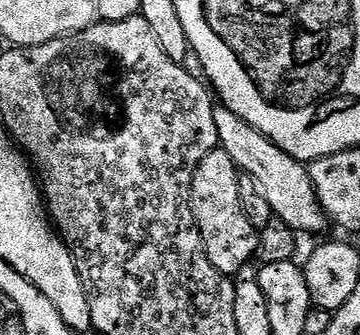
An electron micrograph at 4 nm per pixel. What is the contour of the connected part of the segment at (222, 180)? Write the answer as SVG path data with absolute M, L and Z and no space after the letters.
M220 146L201 158L201 166L197 166L197 174L193 174L191 187L193 218L201 230L209 262L213 262L220 274L232 278L238 276L242 268L248 267L251 259L255 260L260 255L260 229L252 226L249 218L245 218L245 206L241 206L240 175L241 169Z

